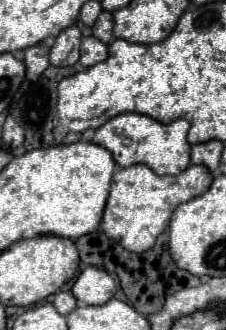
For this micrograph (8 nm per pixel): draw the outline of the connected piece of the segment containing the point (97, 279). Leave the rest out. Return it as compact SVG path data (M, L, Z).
M87 266L73 284L73 296L83 304L105 304L115 296L115 280L105 270Z

